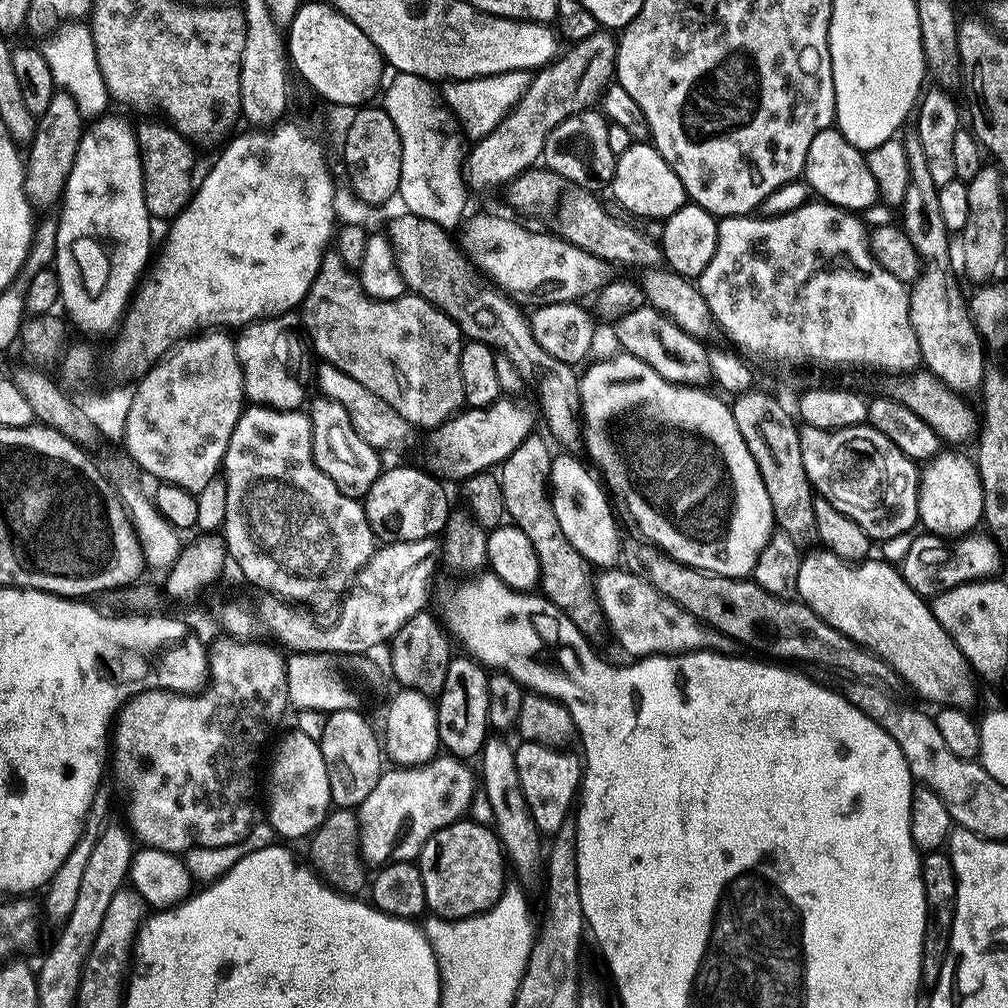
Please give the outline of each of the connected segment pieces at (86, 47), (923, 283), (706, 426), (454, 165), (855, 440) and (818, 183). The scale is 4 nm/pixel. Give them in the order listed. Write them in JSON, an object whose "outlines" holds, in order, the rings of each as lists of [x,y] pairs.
{"outlines":[[[[78,20],[65,22],[43,40],[45,42],[41,43],[40,49],[57,89],[70,93],[85,120],[99,117],[107,109],[107,104],[110,104],[110,97],[98,67],[97,48],[94,46],[91,27]]],[[[905,131],[902,139],[906,162],[910,162],[910,186],[906,186],[906,198],[902,205],[902,227],[922,265],[920,275],[912,281],[908,293],[910,322],[914,326],[914,334],[918,334],[918,350],[923,367],[933,376],[939,377],[948,388],[966,394],[970,388],[979,389],[983,385],[986,344],[972,319],[966,296],[964,300],[952,277],[952,260],[948,257],[950,233],[946,222],[942,222],[938,206],[936,176],[932,173],[932,167],[926,163],[926,154],[922,151],[922,142],[916,131]]],[[[627,354],[619,355],[620,356],[614,357],[613,360],[600,360],[597,362],[597,364],[589,363],[587,367],[583,369],[583,371],[585,370],[585,372],[582,372],[582,375],[580,376],[580,412],[582,415],[582,442],[586,448],[588,446],[588,454],[593,460],[591,460],[591,463],[595,465],[598,470],[598,467],[600,467],[601,472],[605,476],[603,476],[603,479],[606,481],[607,487],[609,489],[620,488],[621,494],[624,495],[624,504],[626,507],[628,507],[628,512],[630,515],[632,515],[633,522],[636,523],[638,527],[640,527],[641,533],[639,532],[639,535],[641,537],[647,538],[649,541],[651,541],[651,543],[655,544],[657,548],[661,548],[661,550],[663,550],[667,556],[673,556],[674,559],[678,562],[682,562],[683,564],[685,564],[686,566],[690,566],[691,568],[697,568],[699,572],[713,572],[714,574],[718,574],[719,576],[734,578],[735,580],[742,580],[751,577],[754,566],[758,562],[758,554],[762,554],[762,550],[766,550],[766,542],[770,542],[772,533],[776,528],[776,519],[774,518],[774,510],[770,506],[770,494],[766,494],[766,486],[762,486],[762,474],[758,474],[758,466],[754,462],[754,454],[750,454],[750,446],[746,446],[746,438],[742,438],[741,432],[738,431],[738,422],[734,422],[734,414],[732,413],[731,407],[729,407],[727,403],[723,404],[723,402],[719,400],[719,398],[721,399],[721,397],[717,395],[715,391],[712,391],[713,393],[704,392],[708,390],[705,390],[703,387],[700,386],[681,386],[675,384],[674,382],[670,382],[666,378],[662,378],[658,374],[658,370],[654,370],[650,366],[646,366],[646,362],[642,362],[638,358],[634,358],[633,356]]],[[[405,72],[395,73],[393,77],[383,91],[382,107],[390,115],[402,141],[398,192],[408,205],[409,215],[426,218],[449,230],[455,229],[454,226],[463,221],[468,191],[464,177],[466,144],[459,120],[444,103],[443,95],[433,81]]],[[[867,422],[832,430],[804,426],[800,428],[800,445],[802,466],[806,466],[815,495],[858,522],[873,541],[883,542],[917,527],[918,468],[886,434]]],[[[835,127],[827,128],[814,134],[810,150],[806,150],[806,162],[802,173],[809,189],[816,192],[821,201],[832,204],[835,208],[847,208],[853,214],[860,214],[864,208],[877,203],[878,197],[874,186],[874,177],[870,175],[870,166],[865,153],[860,152]]]]}

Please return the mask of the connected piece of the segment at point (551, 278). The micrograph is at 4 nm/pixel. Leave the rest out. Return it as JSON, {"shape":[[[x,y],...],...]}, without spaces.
{"shape":[[[472,216],[467,217],[463,225],[464,233],[458,236],[459,243],[465,249],[472,248],[470,259],[481,273],[489,276],[495,287],[501,292],[512,297],[517,302],[533,300],[533,305],[541,304],[571,304],[583,301],[583,296],[591,297],[608,285],[614,278],[613,265],[607,260],[595,256],[594,254],[574,246],[570,242],[560,239],[555,234],[544,232],[531,232],[528,228],[523,228],[519,224],[521,221],[507,220],[504,216]]]}

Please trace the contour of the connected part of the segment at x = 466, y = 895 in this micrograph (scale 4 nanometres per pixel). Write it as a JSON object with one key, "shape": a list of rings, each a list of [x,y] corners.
{"shape":[[[471,818],[458,819],[434,833],[422,846],[418,863],[422,886],[426,886],[427,911],[444,920],[477,916],[492,908],[506,887],[506,857],[500,839],[488,824],[478,824]]]}

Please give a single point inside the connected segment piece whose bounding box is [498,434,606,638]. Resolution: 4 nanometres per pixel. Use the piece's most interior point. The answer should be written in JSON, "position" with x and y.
{"position":[566,579]}

